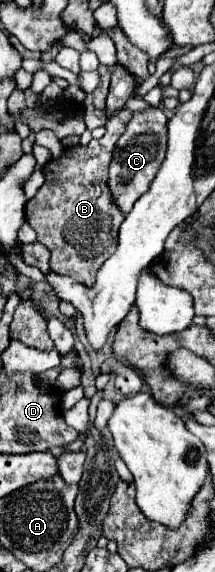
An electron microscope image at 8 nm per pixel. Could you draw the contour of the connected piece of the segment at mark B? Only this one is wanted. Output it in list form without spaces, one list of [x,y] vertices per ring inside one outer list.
[[[129,109],[121,111],[107,121],[107,133],[101,139],[93,139],[87,147],[65,149],[63,159],[49,161],[43,167],[43,187],[25,207],[27,223],[37,231],[37,241],[51,251],[51,269],[87,287],[93,287],[99,267],[117,249],[117,231],[125,215],[109,199],[109,187],[105,187],[105,183],[115,143],[131,117],[133,113]]]

